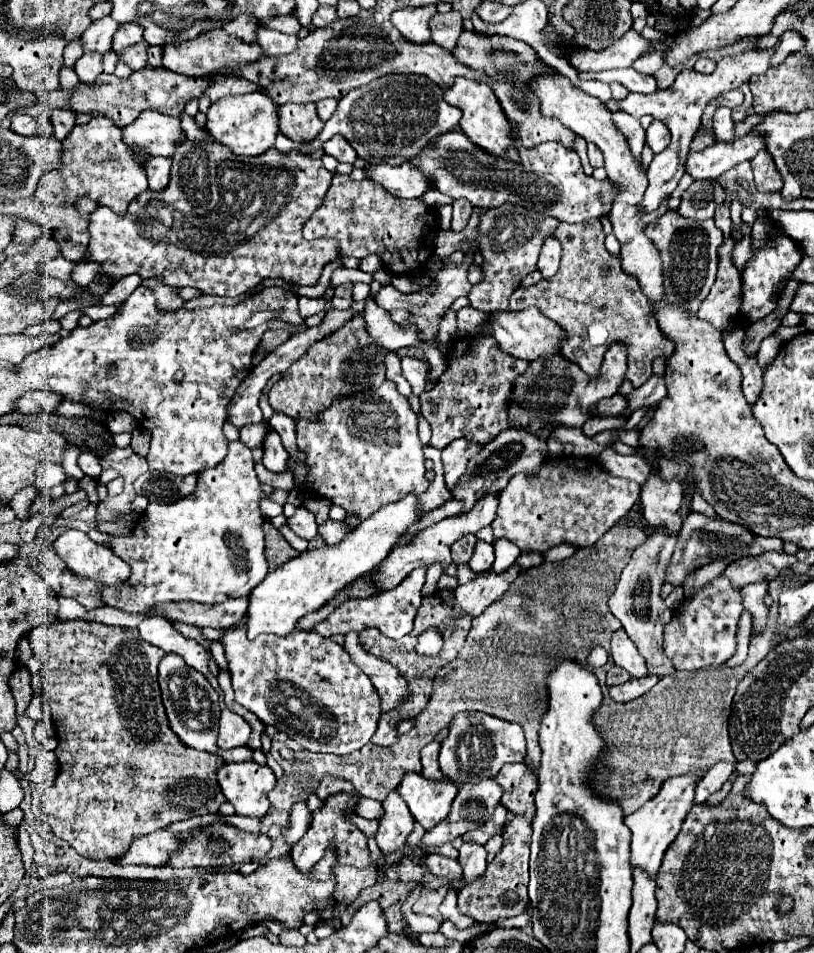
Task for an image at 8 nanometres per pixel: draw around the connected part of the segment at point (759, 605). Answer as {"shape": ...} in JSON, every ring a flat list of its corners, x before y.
{"shape":[[761,579,757,583,745,585,741,591,743,591,743,607,753,613,753,629,761,633,767,619,767,605,763,603,763,597,769,591,769,583,767,579]]}

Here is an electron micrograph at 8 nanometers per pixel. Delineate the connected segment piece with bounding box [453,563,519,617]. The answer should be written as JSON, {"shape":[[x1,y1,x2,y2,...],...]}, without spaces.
{"shape":[[513,563,503,573,493,573,491,569,475,573,475,577,469,583,459,585,455,589,455,605,453,605,455,615,461,613,471,613,473,617,481,615,489,603,493,603,507,591,517,573,519,573,517,563]]}

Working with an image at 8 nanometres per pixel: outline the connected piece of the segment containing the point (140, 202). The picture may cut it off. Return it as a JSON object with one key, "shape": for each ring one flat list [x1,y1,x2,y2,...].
{"shape":[[207,133,207,137,203,141,191,141,191,139,181,139,179,143,175,143,175,155,173,159,173,167,171,167,171,181,163,191,143,191,143,195,139,195,139,199,131,201,129,209,125,215,115,215,115,211,109,211,109,207,99,207,91,217,89,217,89,233,91,233,91,241,87,247,87,257,83,259,83,263,95,263,99,265,97,271,97,279,107,279,111,285,115,285,119,279,127,277,127,275,141,275,143,279,155,279,163,285,169,287,195,287,201,293,209,293,209,295,221,295,221,297,237,297,253,287,257,287,261,281,271,279,271,277,281,277,285,281,293,281,297,285,315,285,319,281,319,275,323,271,323,267,331,261,335,261,341,251,339,245,335,243,335,239,315,239,315,241,305,241,303,239,303,223,311,217,311,213,317,209,317,205,323,201,327,187,331,183,331,171,327,171,321,161,313,161,307,159,303,153,299,151,289,151,289,153,279,153,277,149,269,149,259,157,251,157,251,159,239,159,239,155,235,155,233,151,229,151,227,147,215,143,215,139,211,139,211,135]]}

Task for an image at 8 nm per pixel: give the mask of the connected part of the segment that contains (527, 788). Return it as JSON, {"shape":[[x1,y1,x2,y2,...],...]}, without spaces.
{"shape":[[511,763,499,771,495,781,503,787,503,805,517,813,533,819,533,795,537,791,537,777,525,769,525,763]]}

